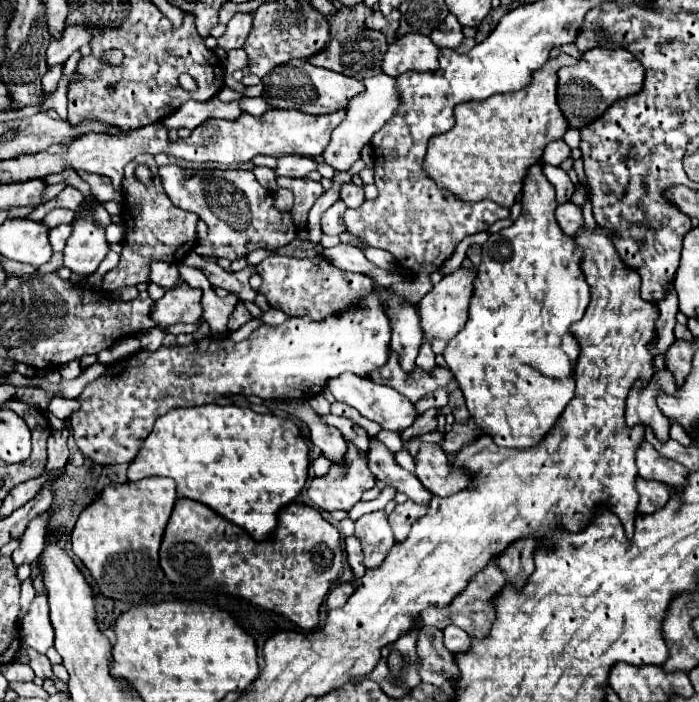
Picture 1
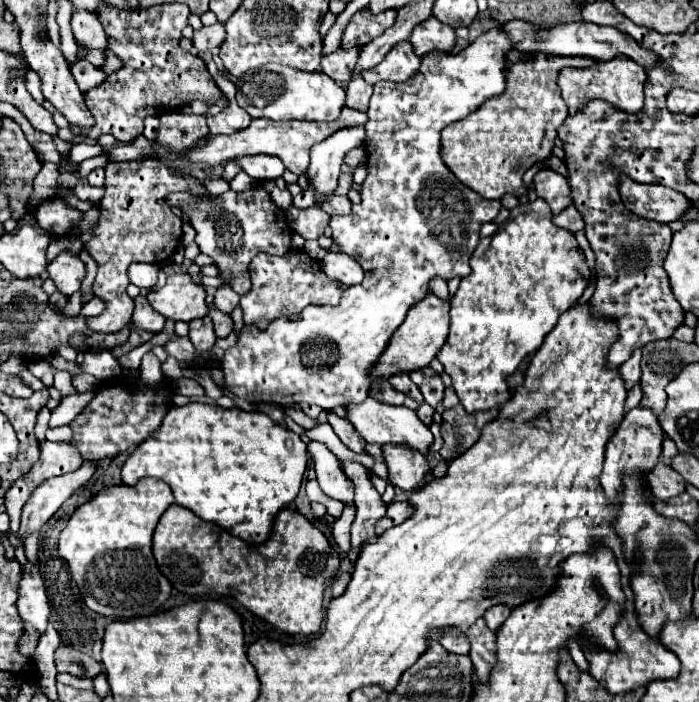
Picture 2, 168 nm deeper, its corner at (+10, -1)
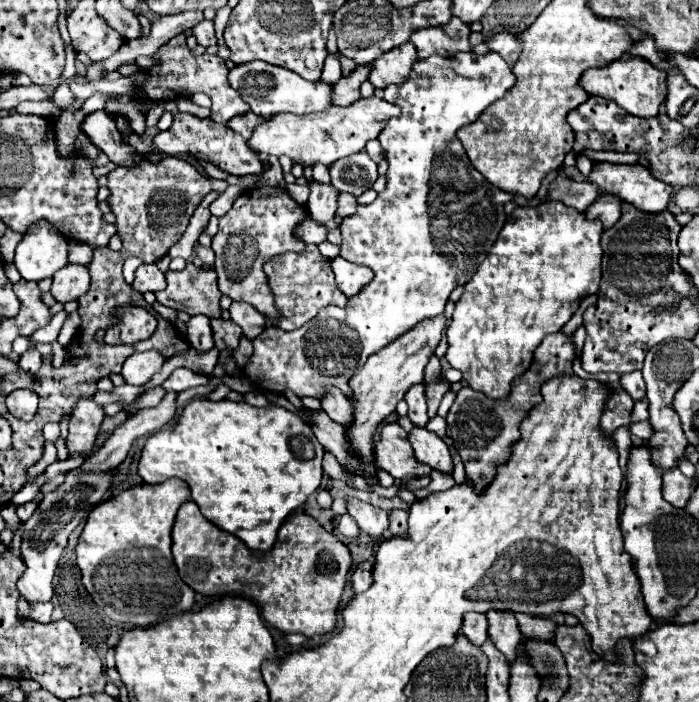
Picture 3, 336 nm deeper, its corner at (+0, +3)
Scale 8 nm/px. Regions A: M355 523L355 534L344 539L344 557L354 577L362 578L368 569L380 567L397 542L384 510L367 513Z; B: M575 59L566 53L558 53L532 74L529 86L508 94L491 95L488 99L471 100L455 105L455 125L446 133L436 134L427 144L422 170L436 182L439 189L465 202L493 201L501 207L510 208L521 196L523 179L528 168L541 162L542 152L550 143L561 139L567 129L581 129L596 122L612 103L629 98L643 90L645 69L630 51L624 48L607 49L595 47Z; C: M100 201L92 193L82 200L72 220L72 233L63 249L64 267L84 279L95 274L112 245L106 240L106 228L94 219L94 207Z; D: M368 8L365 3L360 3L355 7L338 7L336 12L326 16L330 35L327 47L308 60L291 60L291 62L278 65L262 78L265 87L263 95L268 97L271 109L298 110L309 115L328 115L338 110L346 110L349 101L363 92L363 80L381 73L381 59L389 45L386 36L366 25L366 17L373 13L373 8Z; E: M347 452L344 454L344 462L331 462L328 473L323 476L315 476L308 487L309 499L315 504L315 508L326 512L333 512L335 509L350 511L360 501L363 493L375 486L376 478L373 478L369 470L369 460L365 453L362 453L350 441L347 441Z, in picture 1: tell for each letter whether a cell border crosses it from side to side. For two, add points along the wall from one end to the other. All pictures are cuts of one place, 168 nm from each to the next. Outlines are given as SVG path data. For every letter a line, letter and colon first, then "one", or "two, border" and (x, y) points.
A: two, border (355, 534), (361, 548), (362, 563), (367, 569)
B: two, border (577, 59), (573, 64), (564, 65), (556, 72), (556, 101), (561, 114), (569, 126)
C: one
D: two, border (306, 60), (316, 66), (322, 66), (325, 69), (362, 80)
E: one

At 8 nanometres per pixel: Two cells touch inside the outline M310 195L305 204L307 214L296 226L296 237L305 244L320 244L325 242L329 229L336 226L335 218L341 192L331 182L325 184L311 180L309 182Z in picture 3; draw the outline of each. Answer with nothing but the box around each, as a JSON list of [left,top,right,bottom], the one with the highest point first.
[[305,180,341,229],[296,213,329,244]]

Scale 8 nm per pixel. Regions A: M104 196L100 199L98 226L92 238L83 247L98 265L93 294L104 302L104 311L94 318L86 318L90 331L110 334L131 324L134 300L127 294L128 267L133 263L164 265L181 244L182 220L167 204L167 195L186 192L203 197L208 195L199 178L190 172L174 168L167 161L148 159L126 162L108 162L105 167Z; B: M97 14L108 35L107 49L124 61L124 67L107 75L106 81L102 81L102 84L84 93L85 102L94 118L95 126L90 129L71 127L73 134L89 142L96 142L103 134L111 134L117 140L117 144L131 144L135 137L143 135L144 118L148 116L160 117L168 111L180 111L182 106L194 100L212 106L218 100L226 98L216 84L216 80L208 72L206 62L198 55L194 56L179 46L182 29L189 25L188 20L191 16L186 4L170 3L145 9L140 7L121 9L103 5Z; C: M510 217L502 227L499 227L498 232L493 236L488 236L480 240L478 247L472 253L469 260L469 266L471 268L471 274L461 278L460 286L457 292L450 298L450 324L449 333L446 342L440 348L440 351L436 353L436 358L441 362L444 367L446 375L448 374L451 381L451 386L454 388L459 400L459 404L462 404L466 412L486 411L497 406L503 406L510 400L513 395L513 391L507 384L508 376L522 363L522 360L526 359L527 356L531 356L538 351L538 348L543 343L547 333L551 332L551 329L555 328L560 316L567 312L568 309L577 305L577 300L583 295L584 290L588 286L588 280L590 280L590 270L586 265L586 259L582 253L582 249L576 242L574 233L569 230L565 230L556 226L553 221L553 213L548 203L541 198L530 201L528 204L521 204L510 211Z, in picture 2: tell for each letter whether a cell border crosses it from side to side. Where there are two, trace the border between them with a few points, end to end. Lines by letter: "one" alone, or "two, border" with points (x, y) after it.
A: one
B: one
C: one

